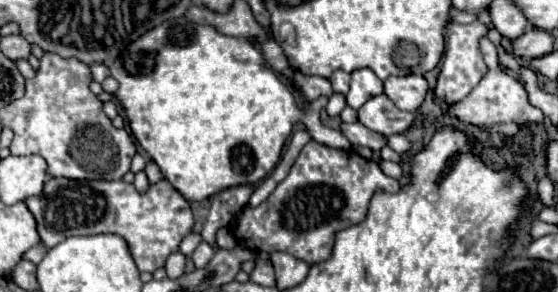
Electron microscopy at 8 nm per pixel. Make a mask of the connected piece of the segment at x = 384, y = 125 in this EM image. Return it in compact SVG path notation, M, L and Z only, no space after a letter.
M386 94L370 98L358 110L358 122L362 122L366 128L382 136L402 134L410 124L414 124L414 120L416 120L414 112L398 110Z

